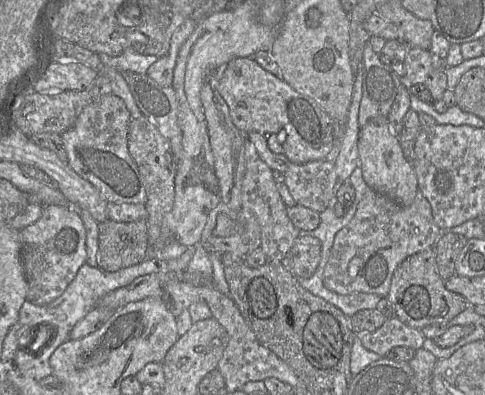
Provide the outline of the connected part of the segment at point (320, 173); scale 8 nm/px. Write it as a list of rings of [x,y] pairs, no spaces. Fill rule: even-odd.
[[[332,161],[290,163],[283,175],[284,184],[297,205],[321,213],[335,201],[340,181]]]

